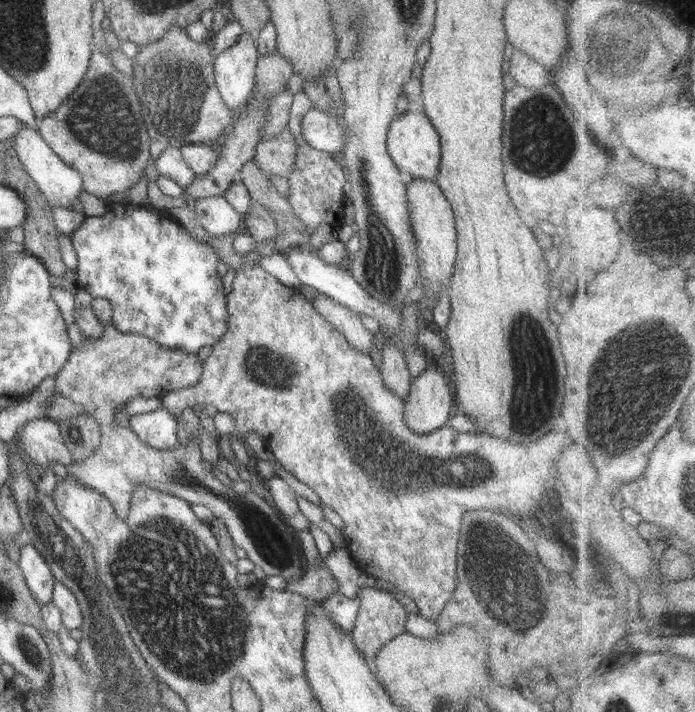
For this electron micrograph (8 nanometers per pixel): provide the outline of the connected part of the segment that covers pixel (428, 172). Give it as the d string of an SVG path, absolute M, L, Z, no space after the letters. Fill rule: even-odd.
M402 112L393 118L388 128L387 151L398 170L408 172L413 178L426 178L432 182L438 178L441 162L440 135L423 112Z

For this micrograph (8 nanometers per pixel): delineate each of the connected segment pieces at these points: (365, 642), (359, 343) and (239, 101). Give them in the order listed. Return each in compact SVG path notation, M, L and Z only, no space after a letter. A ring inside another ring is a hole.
M366 587L358 596L361 603L357 613L356 626L349 635L352 637L354 646L358 648L358 652L370 662L376 656L376 653L384 648L386 642L407 632L405 627L409 612L392 596L390 591L385 591L384 589Z
M318 292L312 297L312 307L318 311L336 330L345 336L345 340L363 354L374 352L376 334L372 334L362 324L361 315L332 300L328 295Z
M243 32L238 42L222 51L214 61L219 95L232 110L240 109L254 91L257 63L261 61L255 37Z

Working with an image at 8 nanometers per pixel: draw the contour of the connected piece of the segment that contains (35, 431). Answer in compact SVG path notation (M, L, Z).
M36 418L21 426L18 433L22 450L26 452L24 456L40 464L44 469L51 462L62 464L74 462L74 455L63 441L58 422Z

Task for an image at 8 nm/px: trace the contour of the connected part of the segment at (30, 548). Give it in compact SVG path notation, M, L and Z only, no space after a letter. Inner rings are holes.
M28 541L21 548L17 563L37 602L41 605L48 604L52 600L56 580L42 554Z

